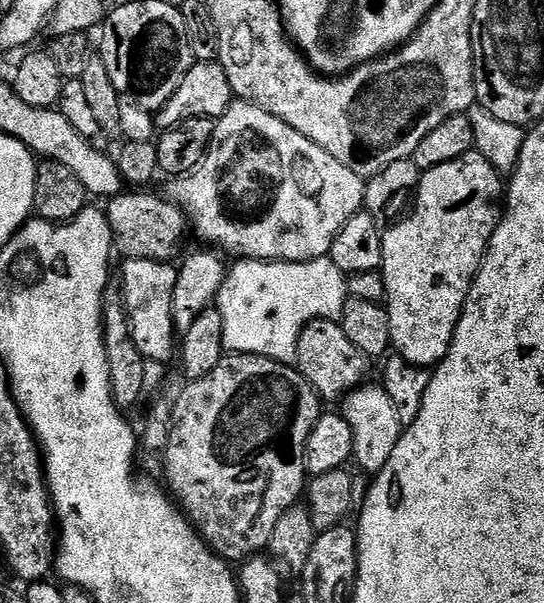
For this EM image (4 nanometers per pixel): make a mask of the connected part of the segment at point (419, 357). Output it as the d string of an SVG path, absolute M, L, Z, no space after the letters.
M475 149L456 161L448 161L444 165L436 165L436 169L421 172L417 195L414 212L382 236L380 274L386 290L384 306L391 348L412 367L433 369L442 362L452 345L454 330L462 316L470 287L474 284L474 275L482 265L486 247L502 218L504 179Z

